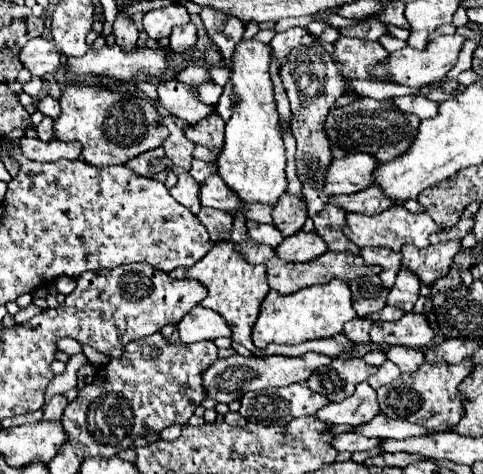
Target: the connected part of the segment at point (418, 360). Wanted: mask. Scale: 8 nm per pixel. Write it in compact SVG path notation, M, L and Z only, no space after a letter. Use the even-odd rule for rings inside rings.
M391 346L387 352L387 358L399 366L403 374L413 374L419 370L419 366L425 362L425 356L417 348L407 348L407 346Z

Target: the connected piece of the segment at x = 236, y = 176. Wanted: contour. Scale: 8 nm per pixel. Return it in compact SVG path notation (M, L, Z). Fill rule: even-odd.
M241 40L231 58L233 104L225 130L225 146L217 160L217 174L247 204L263 202L275 206L287 188L285 178L285 146L279 130L279 114L275 108L273 82L269 76L271 48L259 40Z

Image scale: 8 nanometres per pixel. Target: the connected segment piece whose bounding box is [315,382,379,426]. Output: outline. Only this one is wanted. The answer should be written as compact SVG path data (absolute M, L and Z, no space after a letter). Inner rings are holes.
M359 384L359 388L355 388L353 396L349 396L347 400L341 402L333 402L327 408L321 408L315 416L323 422L331 422L331 424L351 424L351 426L361 426L369 420L373 420L373 416L379 412L379 404L377 404L377 392L367 384Z

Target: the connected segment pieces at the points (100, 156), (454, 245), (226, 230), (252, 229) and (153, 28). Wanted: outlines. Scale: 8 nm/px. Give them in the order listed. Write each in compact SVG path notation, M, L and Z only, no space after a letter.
M65 84L63 92L61 92L61 116L55 120L55 138L57 140L65 140L65 142L73 142L79 140L83 144L83 152L81 158L87 164L93 166L111 166L111 164L125 164L127 160L139 156L141 152L153 150L157 146L163 144L163 140L169 136L169 130L159 122L161 114L157 112L157 108L153 104L149 104L143 98L135 98L131 94L123 94L123 92L113 92L107 86L91 86L91 84Z
M447 240L441 244L431 244L427 248L415 248L405 244L401 248L403 266L421 278L423 284L431 284L449 272L453 256L461 250L461 240Z
M201 208L201 212L197 214L197 218L209 230L211 242L221 242L221 240L229 238L231 224L233 224L233 216L229 212L213 210L213 208Z
M249 220L247 222L247 230L249 230L251 240L255 240L259 244L265 244L269 248L277 248L283 242L283 238L285 238L273 224L259 224L259 222Z
M169 6L169 8L159 8L151 10L143 16L143 28L153 40L167 38L171 34L173 26L189 22L189 12L183 6Z

